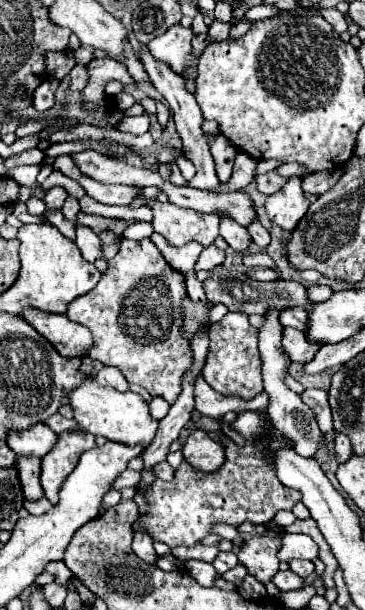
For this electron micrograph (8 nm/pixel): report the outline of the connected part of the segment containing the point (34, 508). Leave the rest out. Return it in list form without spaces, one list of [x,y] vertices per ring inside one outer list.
[[[44,497],[38,499],[38,501],[26,501],[26,499],[24,499],[24,509],[26,509],[28,513],[32,513],[32,515],[42,515],[42,513],[48,511],[48,507],[52,507],[52,503],[46,501]]]

